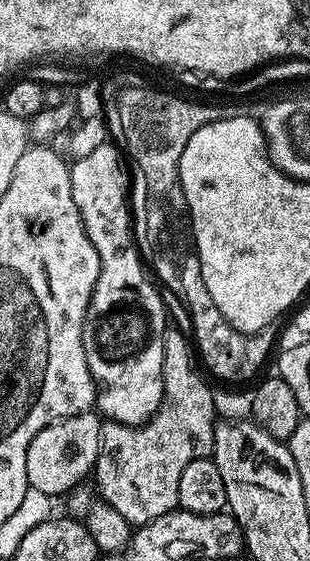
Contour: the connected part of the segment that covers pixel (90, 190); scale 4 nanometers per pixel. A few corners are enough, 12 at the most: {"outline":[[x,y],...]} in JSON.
{"outline":[[110,141],[74,159],[101,260],[83,321],[104,419],[142,426],[163,395],[169,323]]}

